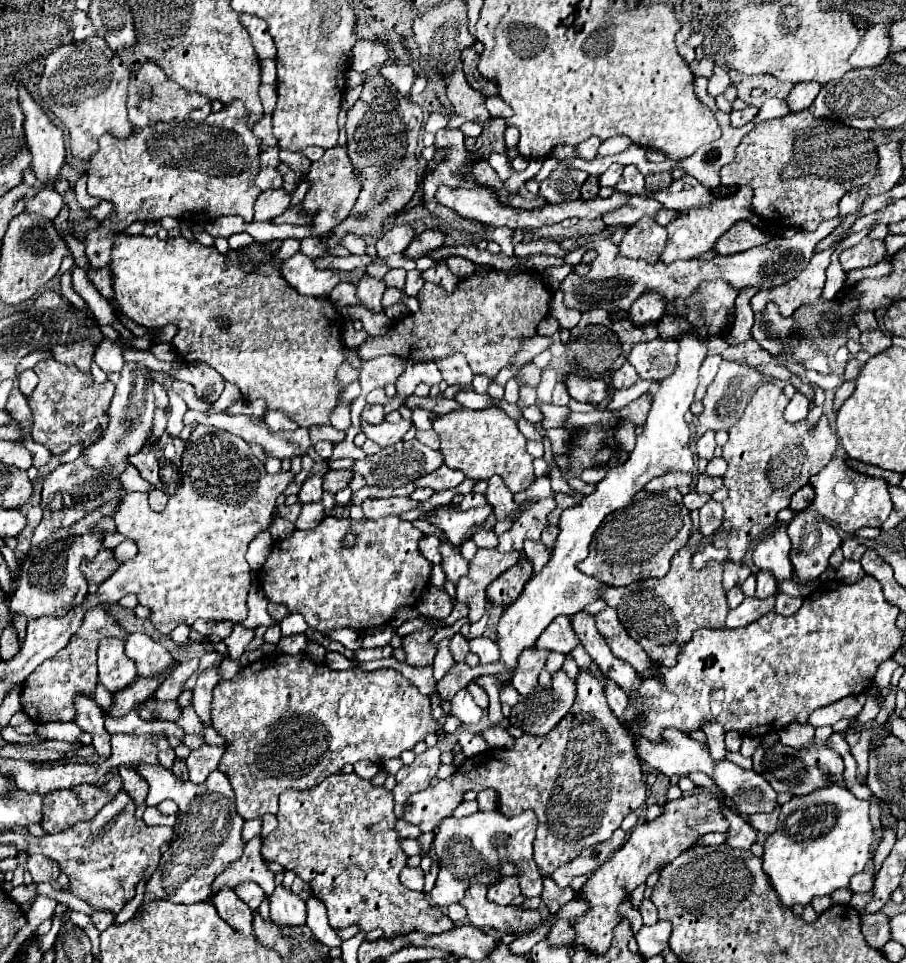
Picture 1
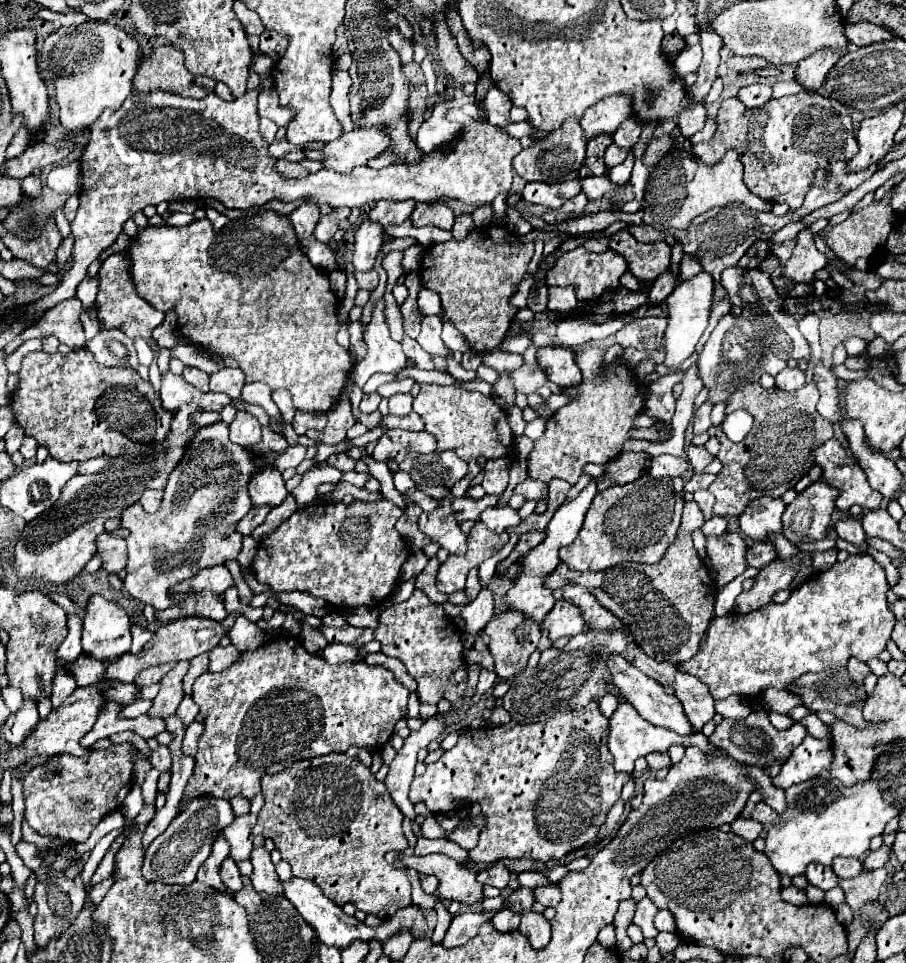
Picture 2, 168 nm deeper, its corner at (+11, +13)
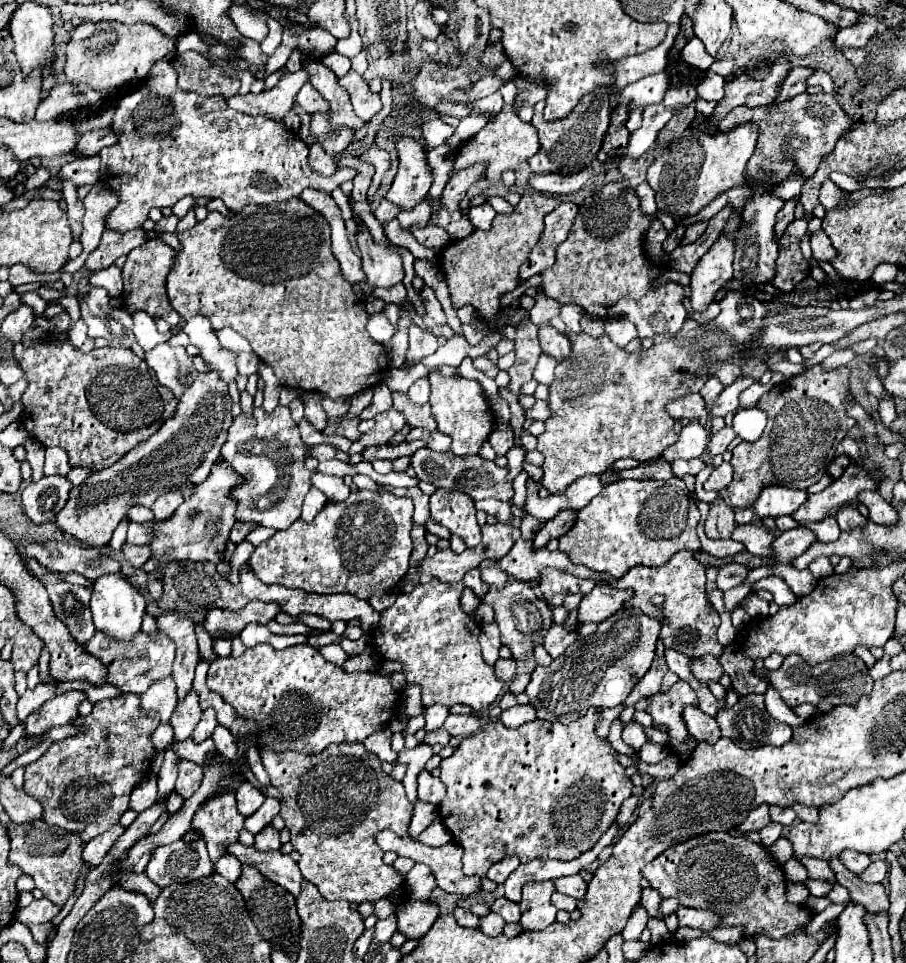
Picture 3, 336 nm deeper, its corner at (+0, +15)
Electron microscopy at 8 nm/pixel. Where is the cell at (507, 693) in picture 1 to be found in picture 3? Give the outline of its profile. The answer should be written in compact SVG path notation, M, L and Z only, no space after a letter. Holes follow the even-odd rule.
M432 578L428 584L418 584L412 592L400 594L396 602L382 612L378 626L370 632L372 646L380 654L382 660L402 662L402 670L408 684L418 684L422 688L422 704L430 708L434 704L454 706L466 704L474 712L490 708L498 696L504 692L504 682L494 676L494 666L488 666L482 658L482 648L478 642L480 624L470 614L464 614L460 608L460 598L464 592L464 584L444 584Z

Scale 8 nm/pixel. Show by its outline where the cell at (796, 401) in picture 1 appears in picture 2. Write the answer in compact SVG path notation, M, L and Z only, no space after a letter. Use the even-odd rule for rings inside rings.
M785 368L783 372L779 372L775 376L777 380L777 388L783 392L795 392L797 388L801 388L805 384L805 374L799 368Z

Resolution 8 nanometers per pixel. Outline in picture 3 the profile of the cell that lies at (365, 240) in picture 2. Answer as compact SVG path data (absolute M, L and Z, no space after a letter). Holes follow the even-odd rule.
M382 198L382 200L380 200L380 204L378 204L378 206L376 206L376 210L374 210L374 216L380 220L380 224L386 224L386 222L388 222L388 220L392 220L398 212L400 212L400 208L398 208L396 204L392 204L390 200Z

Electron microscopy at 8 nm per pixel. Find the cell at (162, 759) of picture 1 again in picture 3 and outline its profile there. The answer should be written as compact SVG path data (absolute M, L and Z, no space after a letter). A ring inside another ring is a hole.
M182 760L180 766L178 766L178 780L176 780L176 792L186 800L190 798L198 786L202 784L202 778L204 778L204 770L202 766L194 764L194 762L188 762L188 760Z

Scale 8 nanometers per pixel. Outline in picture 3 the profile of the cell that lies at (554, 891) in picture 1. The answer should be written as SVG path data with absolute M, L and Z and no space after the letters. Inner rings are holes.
M554 892L552 894L552 904L558 908L558 910L566 910L566 912L572 912L578 908L578 902L572 900L570 896L564 896L560 892Z

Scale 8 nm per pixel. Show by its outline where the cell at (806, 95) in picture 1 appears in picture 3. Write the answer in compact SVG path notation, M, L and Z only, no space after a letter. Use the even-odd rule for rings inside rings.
M862 14L858 24L850 26L850 28L840 28L836 34L836 40L832 42L832 46L836 50L840 50L842 46L852 46L852 48L866 48L866 44L870 42L870 38L876 34L880 20L878 16L868 16Z

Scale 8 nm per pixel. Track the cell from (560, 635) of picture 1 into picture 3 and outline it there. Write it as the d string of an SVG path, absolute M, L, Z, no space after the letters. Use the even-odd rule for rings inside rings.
M596 584L594 590L588 596L584 596L584 600L578 606L578 622L600 624L608 616L616 614L630 598L632 590L618 590L608 584Z

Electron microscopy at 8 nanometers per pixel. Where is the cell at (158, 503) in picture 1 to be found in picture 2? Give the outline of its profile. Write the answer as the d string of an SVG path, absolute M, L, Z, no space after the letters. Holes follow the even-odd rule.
M147 488L147 490L143 492L143 496L141 496L141 506L145 508L145 512L155 512L157 506L159 506L159 502L161 502L161 496L163 496L161 490L151 490L151 488Z

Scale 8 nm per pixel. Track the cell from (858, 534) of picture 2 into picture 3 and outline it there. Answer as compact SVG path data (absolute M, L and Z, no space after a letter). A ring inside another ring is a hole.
M846 504L836 512L836 520L840 522L840 530L852 530L856 526L862 526L866 518L856 510L854 504Z

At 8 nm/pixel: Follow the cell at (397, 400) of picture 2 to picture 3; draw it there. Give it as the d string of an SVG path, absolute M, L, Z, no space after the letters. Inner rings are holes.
M420 378L416 380L410 390L408 390L408 396L414 404L426 404L428 398L430 398L430 380L428 378Z

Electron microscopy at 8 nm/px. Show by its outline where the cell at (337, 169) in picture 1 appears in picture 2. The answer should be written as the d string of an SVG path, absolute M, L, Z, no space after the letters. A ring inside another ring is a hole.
M385 124L369 130L353 130L325 144L321 148L321 162L325 168L349 174L355 166L363 166L371 158L379 156L379 152L385 150L387 144L389 136L385 132Z

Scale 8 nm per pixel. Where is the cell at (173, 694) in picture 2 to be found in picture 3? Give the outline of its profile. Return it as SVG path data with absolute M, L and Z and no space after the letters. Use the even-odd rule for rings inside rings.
M166 612L156 616L156 626L160 632L168 634L176 644L176 658L172 678L178 686L178 696L186 696L192 690L194 670L198 664L198 642L194 634L194 622L182 618L176 612Z

